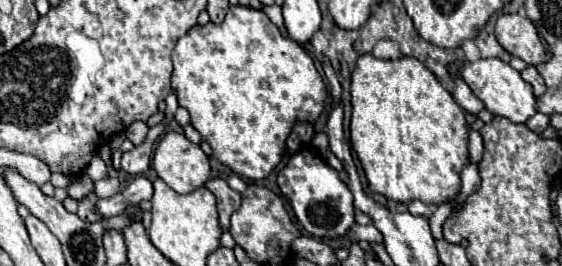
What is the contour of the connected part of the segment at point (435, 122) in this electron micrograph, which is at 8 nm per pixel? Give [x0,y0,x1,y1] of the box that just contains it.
[350,54,468,204]

